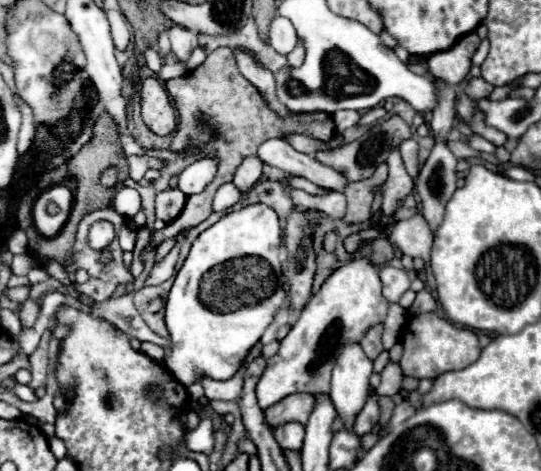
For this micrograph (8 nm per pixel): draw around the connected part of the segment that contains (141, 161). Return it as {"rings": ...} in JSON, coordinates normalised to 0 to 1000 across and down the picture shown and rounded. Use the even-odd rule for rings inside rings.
{"rings":[[[231,331],[235,348],[238,348],[238,374],[257,386],[264,378],[264,369],[275,361],[275,357],[301,357],[309,352],[309,340],[294,340],[294,335],[283,335],[283,331]]]}

